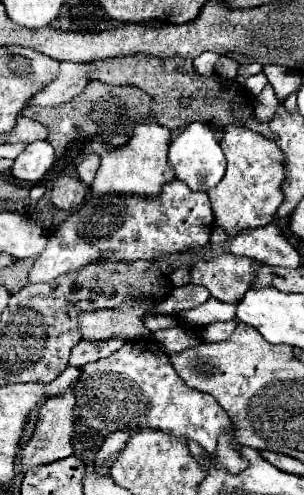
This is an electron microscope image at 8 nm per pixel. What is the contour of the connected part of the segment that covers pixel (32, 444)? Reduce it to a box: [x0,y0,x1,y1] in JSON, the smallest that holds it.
[20,388,76,472]

